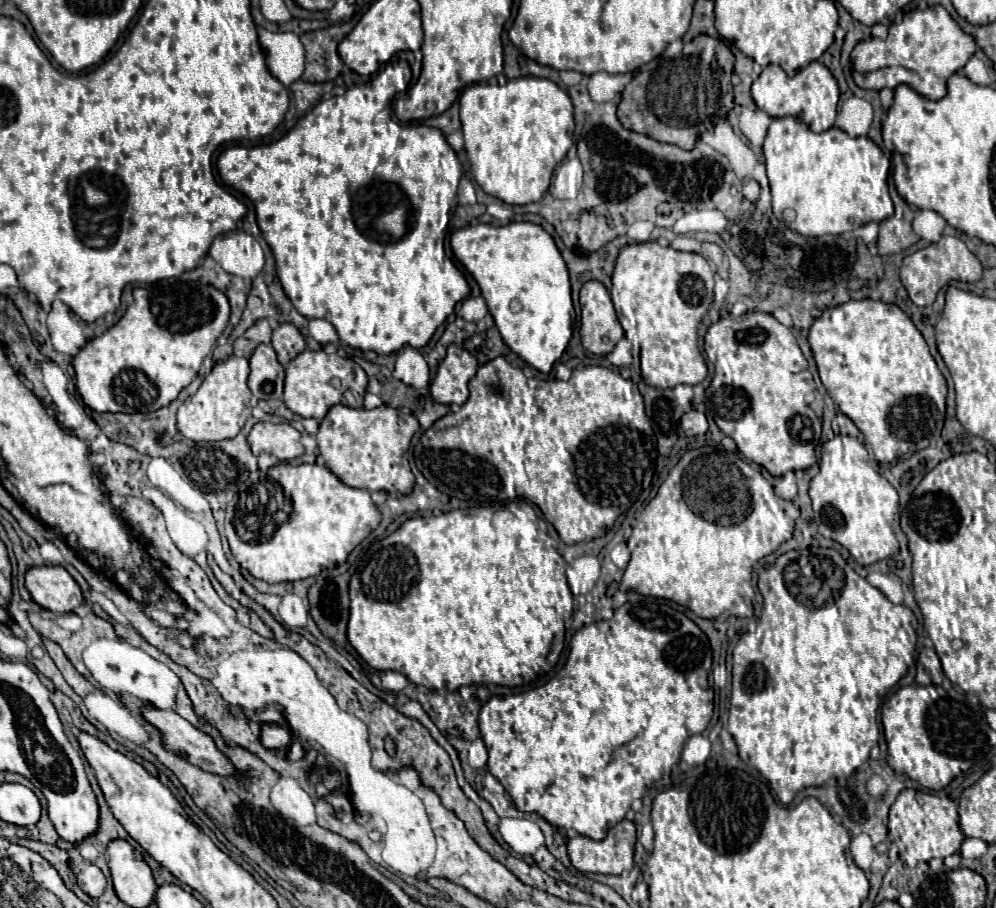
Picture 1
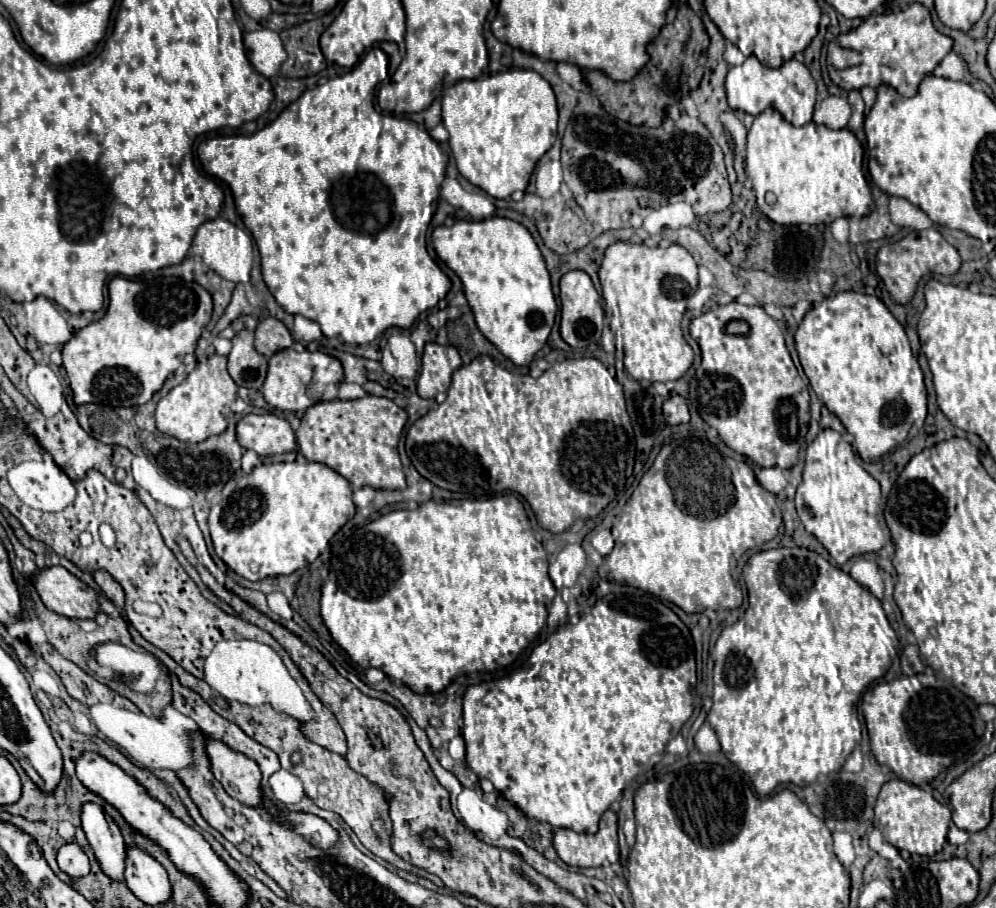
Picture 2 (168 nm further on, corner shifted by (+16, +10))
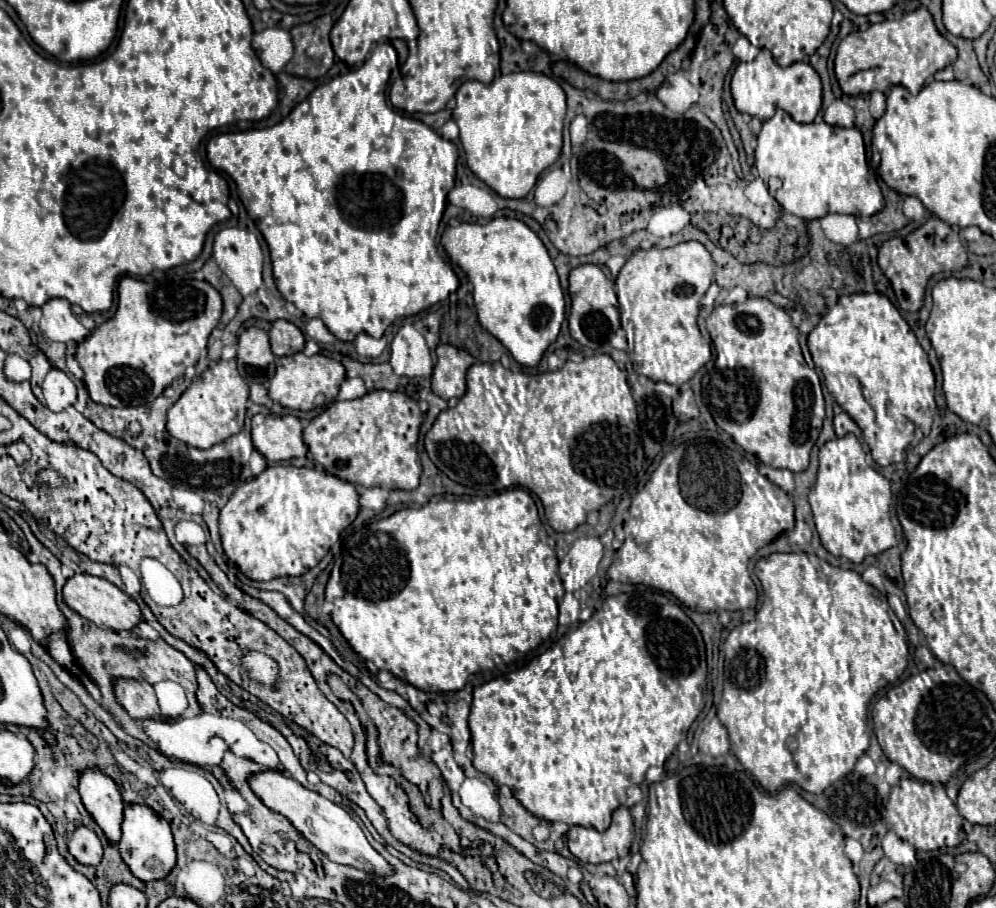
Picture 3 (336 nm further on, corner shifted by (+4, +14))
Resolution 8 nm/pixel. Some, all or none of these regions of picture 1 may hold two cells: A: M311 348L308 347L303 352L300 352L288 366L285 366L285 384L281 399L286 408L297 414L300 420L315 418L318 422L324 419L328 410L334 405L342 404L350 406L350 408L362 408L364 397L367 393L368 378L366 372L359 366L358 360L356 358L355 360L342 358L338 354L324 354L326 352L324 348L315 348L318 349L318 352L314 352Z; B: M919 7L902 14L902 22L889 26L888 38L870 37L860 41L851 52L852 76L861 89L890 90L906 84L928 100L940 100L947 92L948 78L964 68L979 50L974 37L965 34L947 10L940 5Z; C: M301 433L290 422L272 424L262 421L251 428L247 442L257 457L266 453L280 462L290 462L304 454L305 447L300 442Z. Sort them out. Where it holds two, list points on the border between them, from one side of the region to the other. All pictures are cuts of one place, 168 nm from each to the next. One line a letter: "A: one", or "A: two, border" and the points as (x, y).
A: one
B: one
C: one

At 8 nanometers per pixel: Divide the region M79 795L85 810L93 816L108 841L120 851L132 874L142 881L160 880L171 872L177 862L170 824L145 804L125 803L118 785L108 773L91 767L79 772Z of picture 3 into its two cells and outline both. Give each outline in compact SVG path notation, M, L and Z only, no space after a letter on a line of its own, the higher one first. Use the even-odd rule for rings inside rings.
M85 768L79 772L78 790L85 810L93 816L108 841L116 846L121 836L125 802L114 779L98 768Z
M125 803L120 823L121 836L116 847L132 874L142 881L160 880L171 872L177 862L170 824L145 804Z

